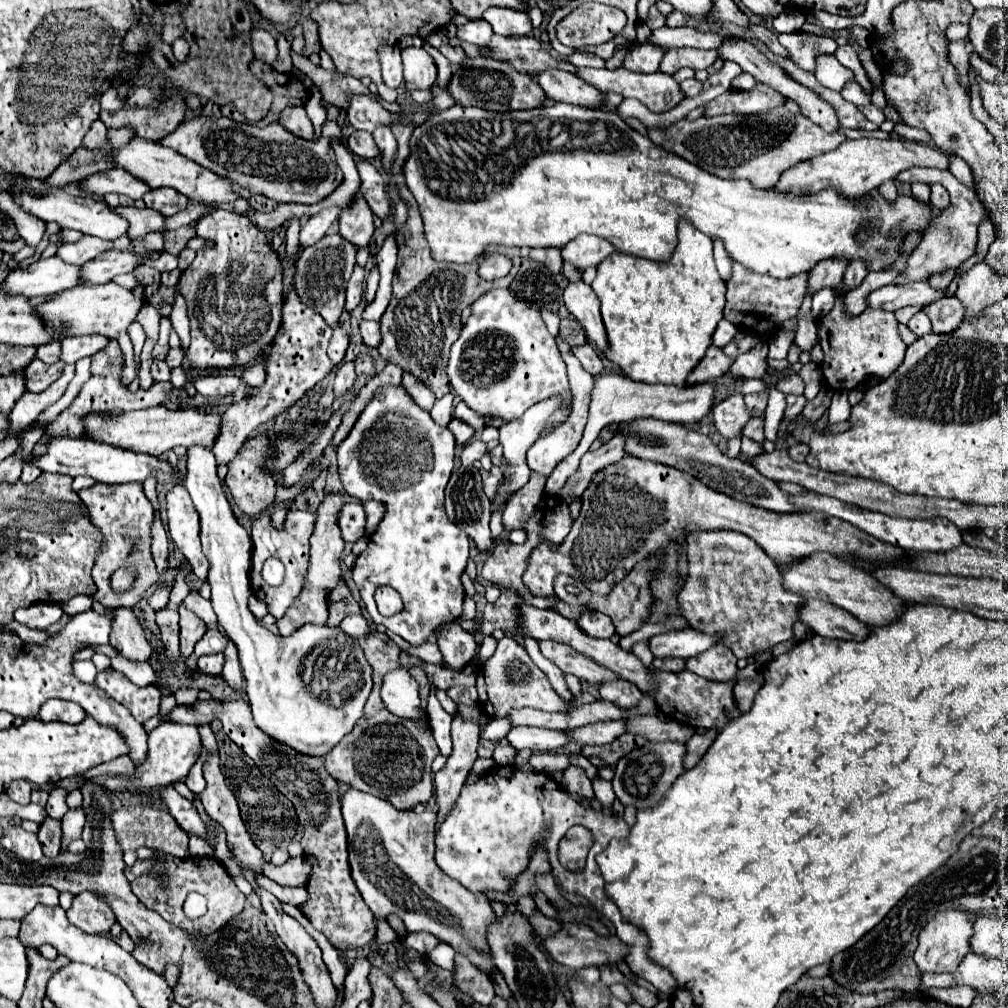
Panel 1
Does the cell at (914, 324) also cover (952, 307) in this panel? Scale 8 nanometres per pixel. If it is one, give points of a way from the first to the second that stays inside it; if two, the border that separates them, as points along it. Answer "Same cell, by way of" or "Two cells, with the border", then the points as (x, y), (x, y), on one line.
Two cells, with the border (922, 311), (924, 311), (924, 313), (928, 315), (930, 321), (932, 322), (932, 332)

